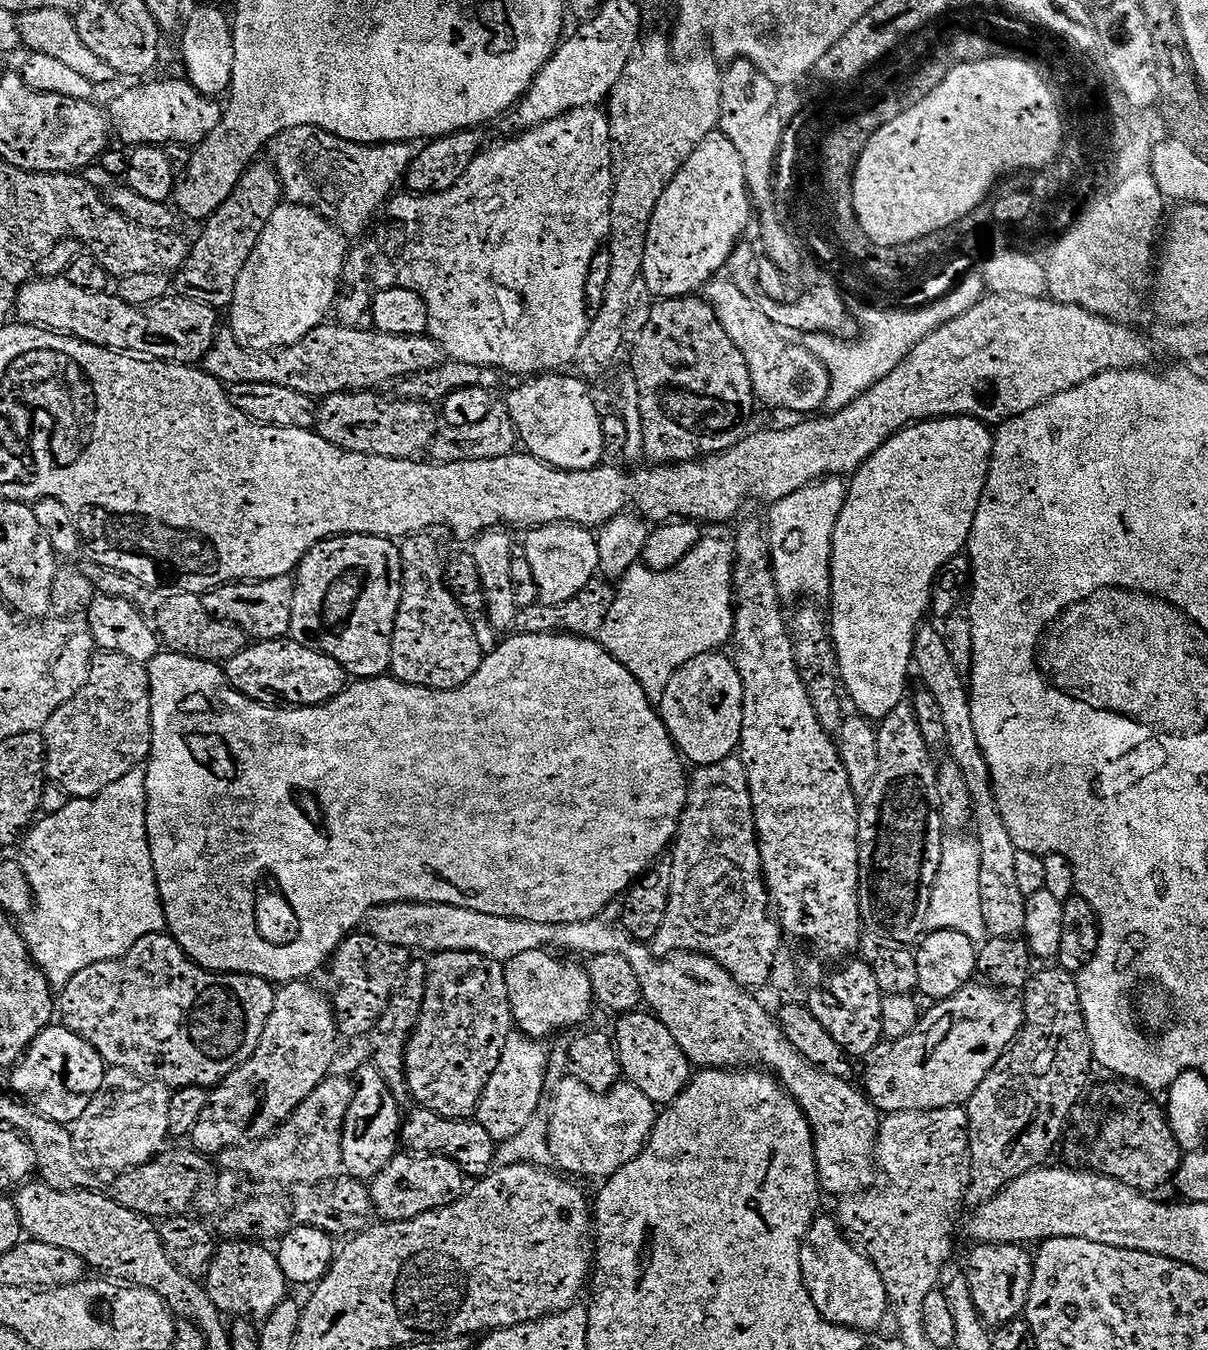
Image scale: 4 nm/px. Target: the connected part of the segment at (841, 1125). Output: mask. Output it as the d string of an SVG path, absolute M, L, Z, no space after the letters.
M677 950L669 952L663 957L665 960L660 960L652 968L652 973L647 973L646 983L644 985L644 1000L647 1007L651 1009L655 1015L659 1016L673 1032L676 1033L676 1039L684 1046L684 1053L688 1055L688 1059L696 1066L763 1066L765 1069L771 1070L779 1078L780 1082L792 1093L799 1101L804 1109L805 1115L812 1125L812 1135L816 1141L816 1164L820 1170L820 1185L825 1193L833 1192L839 1198L847 1198L855 1196L857 1192L865 1191L873 1187L874 1179L872 1180L872 1168L874 1172L874 1153L880 1135L881 1113L878 1111L875 1104L868 1099L867 1095L859 1087L856 1088L848 1080L843 1080L843 1075L834 1072L825 1072L824 1069L816 1067L803 1054L797 1050L792 1043L786 1038L786 1034L780 1028L780 1021L775 1015L772 1016L764 1009L764 1004L760 1000L755 1000L751 996L749 989L741 984L739 980L720 962L715 955L705 954L700 950Z

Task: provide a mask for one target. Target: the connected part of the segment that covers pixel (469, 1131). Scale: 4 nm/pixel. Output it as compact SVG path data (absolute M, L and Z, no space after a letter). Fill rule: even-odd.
M416 1106L412 1113L403 1117L400 1126L400 1142L407 1151L438 1152L450 1155L459 1161L465 1173L472 1178L480 1178L493 1167L492 1159L498 1156L498 1144L491 1131L479 1120L472 1118L456 1118L451 1120L443 1111L432 1106ZM496 1144L497 1148L496 1148ZM492 1164L492 1165L491 1165Z

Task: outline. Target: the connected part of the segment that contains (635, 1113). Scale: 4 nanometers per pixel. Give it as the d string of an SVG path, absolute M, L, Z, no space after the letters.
M629 1080L619 1081L608 1089L579 1083L569 1086L568 1100L556 1100L552 1104L550 1148L567 1173L607 1178L629 1164L648 1144L660 1108L657 1101Z

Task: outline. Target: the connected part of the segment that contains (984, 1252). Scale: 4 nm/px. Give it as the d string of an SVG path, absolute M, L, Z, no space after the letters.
M986 1244L975 1245L977 1248L968 1256L966 1273L973 1294L974 1305L978 1314L988 1326L1008 1324L1009 1321L1025 1315L1030 1286L1032 1285L1032 1270L1034 1256L1027 1247L1018 1244Z

